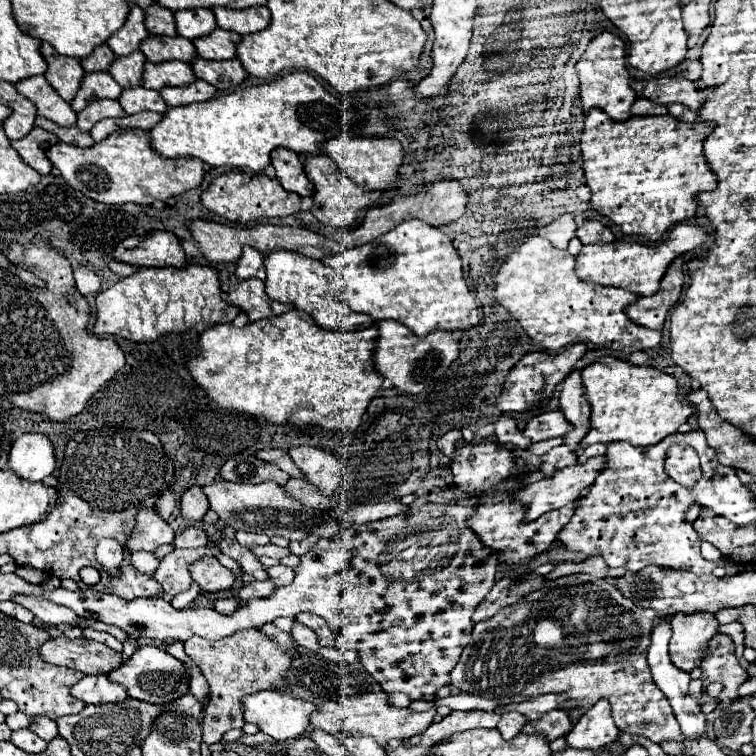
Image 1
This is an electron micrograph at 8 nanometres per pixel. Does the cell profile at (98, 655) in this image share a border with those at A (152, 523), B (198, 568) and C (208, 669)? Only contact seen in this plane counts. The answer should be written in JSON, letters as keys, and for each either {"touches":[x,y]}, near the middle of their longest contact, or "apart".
{"A":"apart","B":"apart","C":"apart"}

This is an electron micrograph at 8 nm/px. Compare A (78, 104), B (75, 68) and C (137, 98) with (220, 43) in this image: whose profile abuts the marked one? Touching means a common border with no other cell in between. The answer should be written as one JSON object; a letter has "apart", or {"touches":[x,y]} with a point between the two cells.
{"A":"apart","B":"apart","C":"apart"}

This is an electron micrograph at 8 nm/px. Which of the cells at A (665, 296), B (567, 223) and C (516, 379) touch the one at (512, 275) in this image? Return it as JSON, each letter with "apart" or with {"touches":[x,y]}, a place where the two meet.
{"A":{"touches":[634,321]},"B":{"touches":[549,241]},"C":{"touches":[573,344]}}

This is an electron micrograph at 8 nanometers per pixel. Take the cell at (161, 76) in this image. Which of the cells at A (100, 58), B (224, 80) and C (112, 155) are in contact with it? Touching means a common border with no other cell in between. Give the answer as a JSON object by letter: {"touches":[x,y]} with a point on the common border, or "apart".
{"A":"apart","B":{"touches":[193,72]},"C":"apart"}

